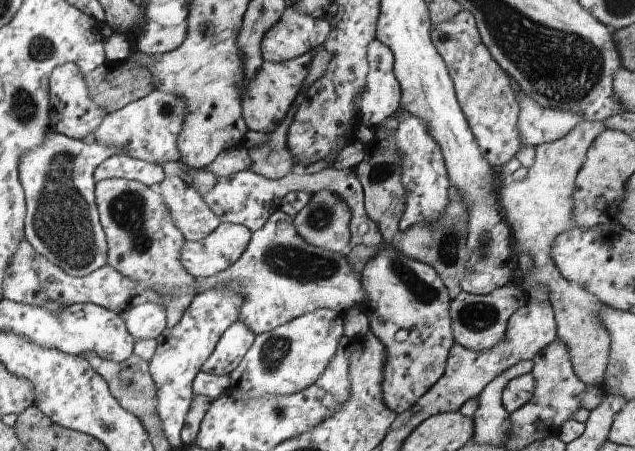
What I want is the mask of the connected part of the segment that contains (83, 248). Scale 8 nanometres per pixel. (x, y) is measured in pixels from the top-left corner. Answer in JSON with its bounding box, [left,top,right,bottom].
[17,131,120,277]

